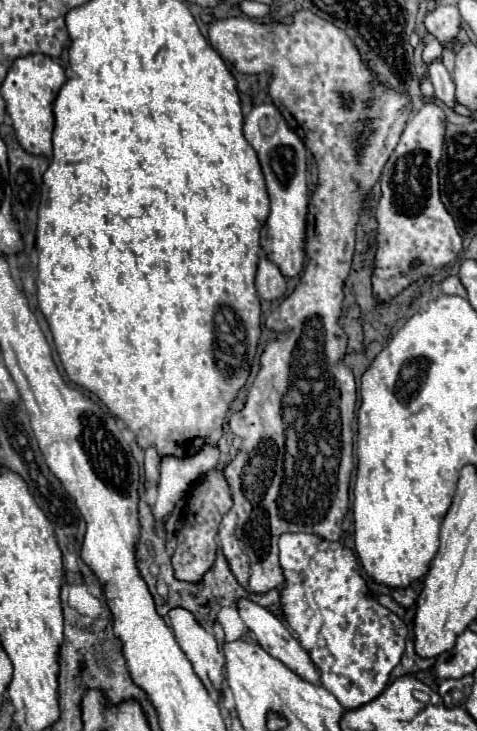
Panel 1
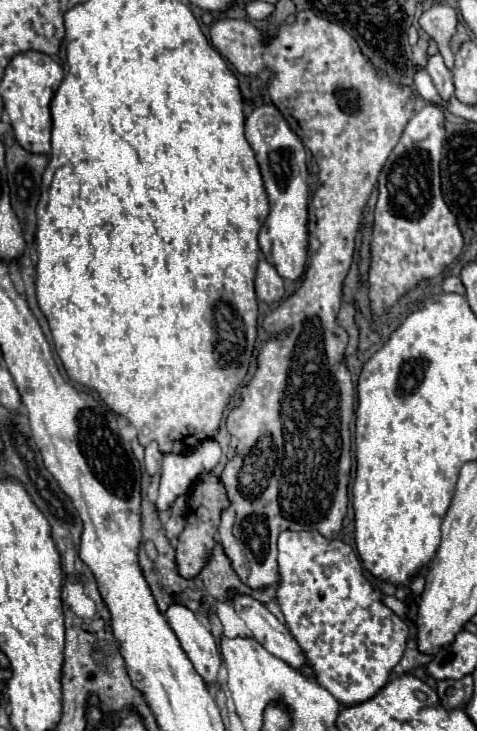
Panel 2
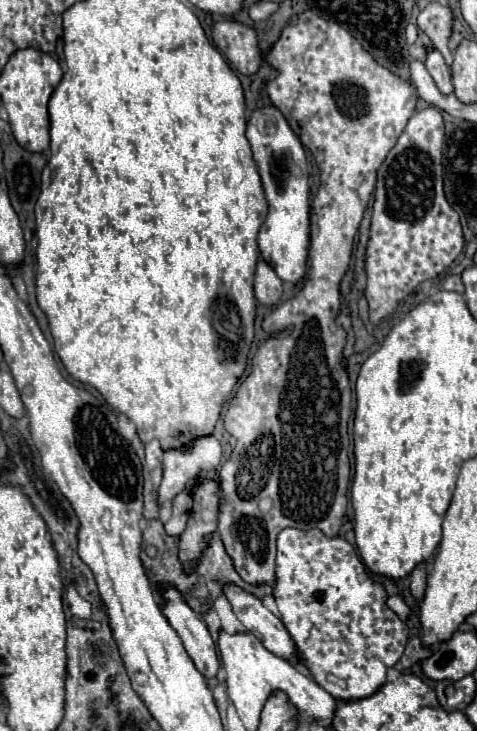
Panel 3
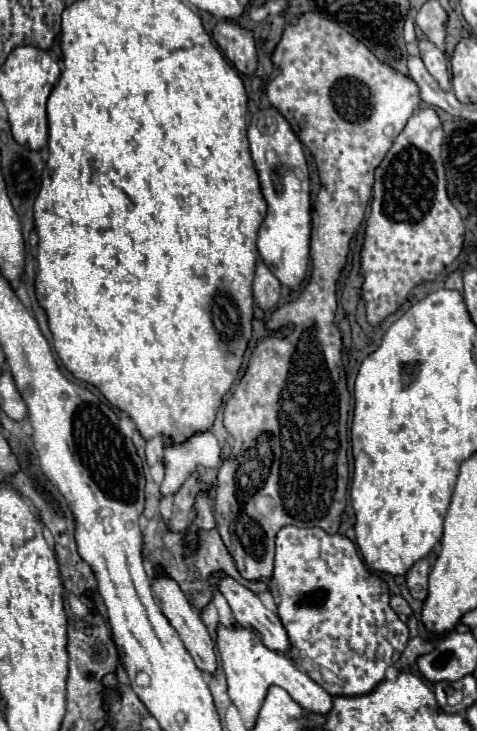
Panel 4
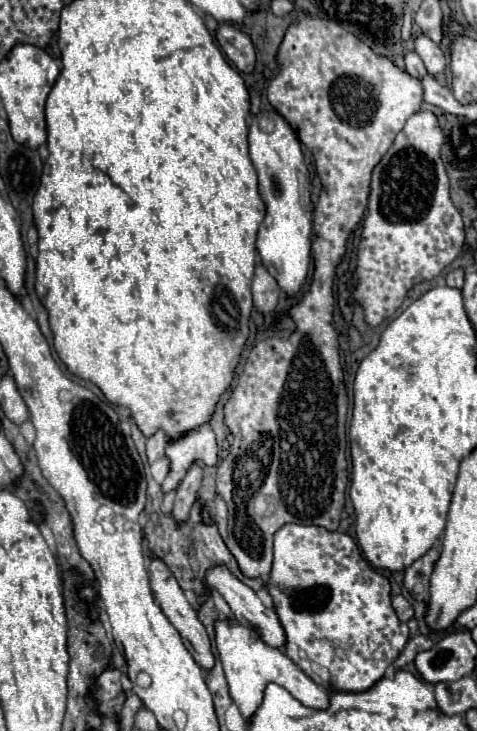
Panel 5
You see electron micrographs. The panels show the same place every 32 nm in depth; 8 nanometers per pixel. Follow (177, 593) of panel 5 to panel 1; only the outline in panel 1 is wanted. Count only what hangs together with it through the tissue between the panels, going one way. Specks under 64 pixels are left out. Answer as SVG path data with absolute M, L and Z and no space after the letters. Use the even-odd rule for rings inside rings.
M174 608L168 614L170 626L176 634L176 640L186 654L186 658L192 662L194 672L202 680L208 692L216 690L218 694L224 692L224 652L218 648L216 638L210 630L200 626L196 618L184 610Z

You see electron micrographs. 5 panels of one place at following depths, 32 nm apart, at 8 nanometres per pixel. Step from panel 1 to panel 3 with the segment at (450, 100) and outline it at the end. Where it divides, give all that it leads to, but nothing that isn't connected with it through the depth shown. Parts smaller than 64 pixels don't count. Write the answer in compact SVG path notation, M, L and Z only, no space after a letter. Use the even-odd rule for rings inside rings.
M428 50L426 54L426 68L430 72L430 76L434 78L436 86L440 88L440 92L444 96L452 94L454 92L454 86L452 86L452 76L450 76L450 70L448 66L444 64L444 58L438 50Z

